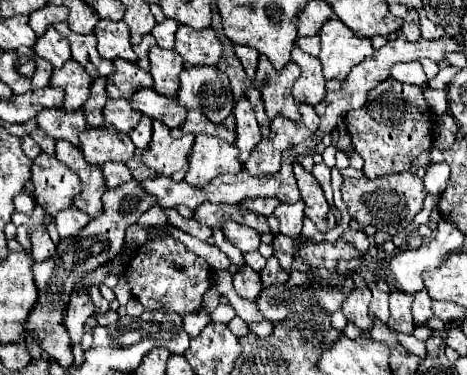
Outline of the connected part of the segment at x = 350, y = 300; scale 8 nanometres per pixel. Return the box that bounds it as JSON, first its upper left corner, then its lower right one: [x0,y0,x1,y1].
[342,275,372,331]

